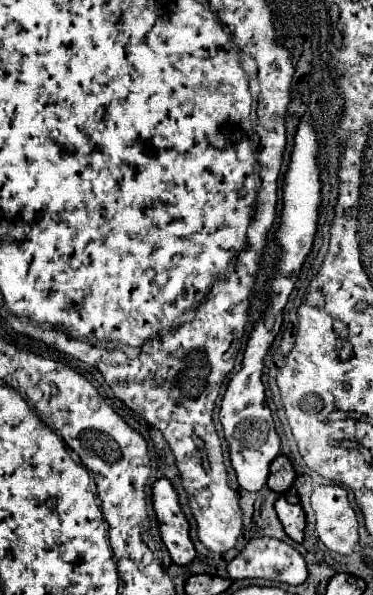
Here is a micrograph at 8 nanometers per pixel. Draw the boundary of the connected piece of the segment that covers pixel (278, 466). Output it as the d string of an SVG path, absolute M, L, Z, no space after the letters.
M280 455L274 459L274 463L270 465L270 477L268 477L268 487L274 491L274 493L284 493L292 487L296 479L296 473L294 473L294 467L290 463L288 457Z

